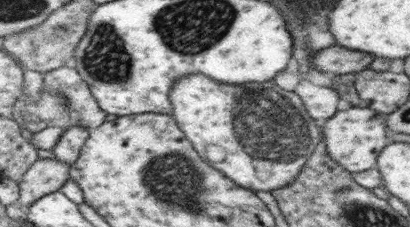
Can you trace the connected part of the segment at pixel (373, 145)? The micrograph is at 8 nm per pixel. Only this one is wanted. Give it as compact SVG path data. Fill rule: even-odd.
M354 105L347 110L336 110L321 126L322 141L328 155L350 173L375 168L377 154L385 146L385 124L381 118L383 115L385 114L379 114L368 106L360 108Z

